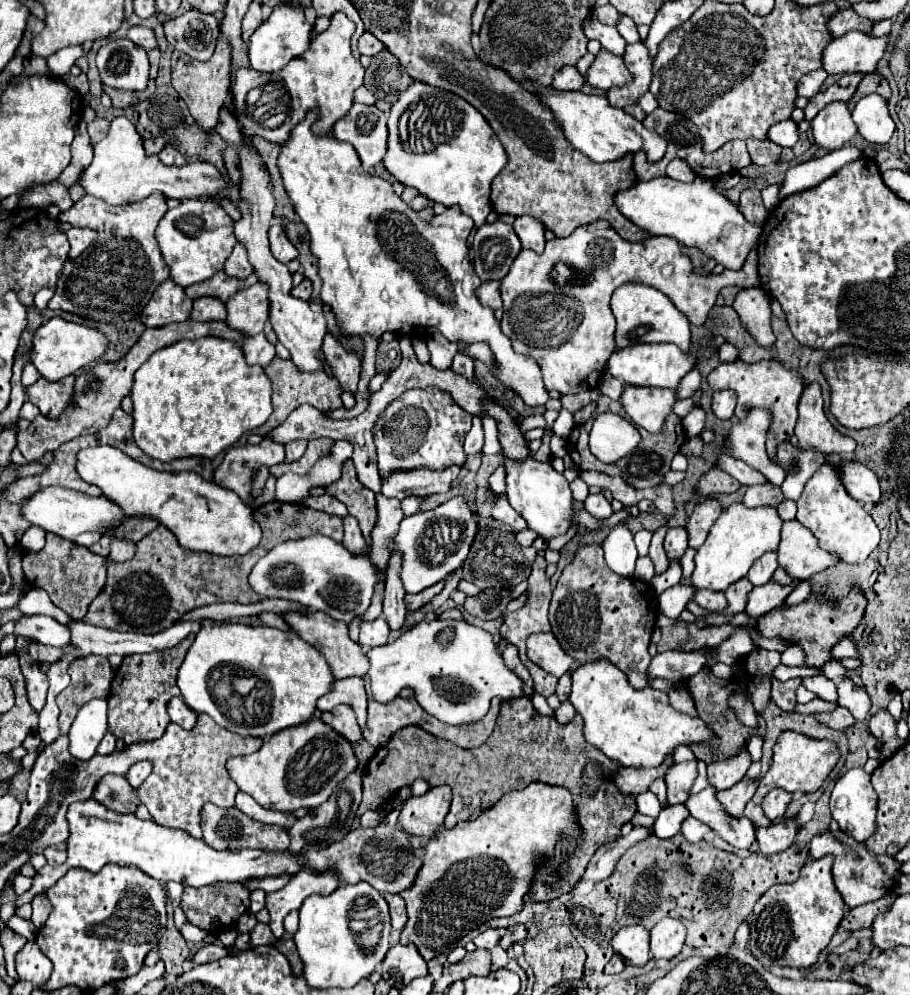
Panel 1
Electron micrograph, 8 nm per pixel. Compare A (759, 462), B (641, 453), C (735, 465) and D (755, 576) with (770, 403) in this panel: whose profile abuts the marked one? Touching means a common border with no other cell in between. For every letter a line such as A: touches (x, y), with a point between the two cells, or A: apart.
A: touches (768, 426)
B: apart
C: apart
D: apart

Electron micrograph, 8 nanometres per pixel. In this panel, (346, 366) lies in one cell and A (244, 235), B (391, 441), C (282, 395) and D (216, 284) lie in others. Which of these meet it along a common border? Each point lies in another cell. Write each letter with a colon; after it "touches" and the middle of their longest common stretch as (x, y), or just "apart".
A: touches (323, 339)
B: apart
C: touches (338, 383)
D: apart

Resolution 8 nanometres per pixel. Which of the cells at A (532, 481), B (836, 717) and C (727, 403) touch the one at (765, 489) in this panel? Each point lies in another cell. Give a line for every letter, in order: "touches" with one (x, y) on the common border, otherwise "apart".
A: apart
B: apart
C: apart

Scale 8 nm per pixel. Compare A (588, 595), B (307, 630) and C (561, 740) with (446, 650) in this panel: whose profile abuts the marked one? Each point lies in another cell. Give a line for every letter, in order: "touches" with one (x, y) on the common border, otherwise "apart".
A: apart
B: touches (368, 663)
C: touches (514, 697)

